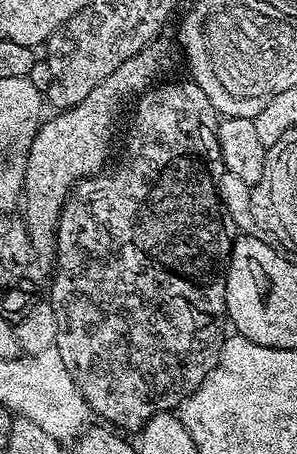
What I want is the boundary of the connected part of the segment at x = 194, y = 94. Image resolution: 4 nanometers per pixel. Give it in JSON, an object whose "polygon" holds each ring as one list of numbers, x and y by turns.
{"polygon":[[192,81,160,83,150,87,136,100,137,112,134,113,133,120,129,123,129,132,125,135,125,152,122,153,121,160,114,165,113,171,106,170,100,175,93,175,90,179,77,180,77,184,66,197,57,222,56,270,52,272,53,280,49,283,49,295,47,295,47,301,55,313,57,326,55,349,67,373,71,373,71,381,75,381,90,412,96,418,97,415,101,418,98,420,125,433,141,429,155,414,172,412,180,408,190,395,194,395,199,385,203,385,203,381,215,369,221,347,227,338,225,277,229,274,229,256,233,253,235,239,234,236,229,236,231,227,227,222,221,199,217,196,214,179,225,170,217,140,219,116,211,105,207,93,203,93,203,89,199,89,197,83]]}

